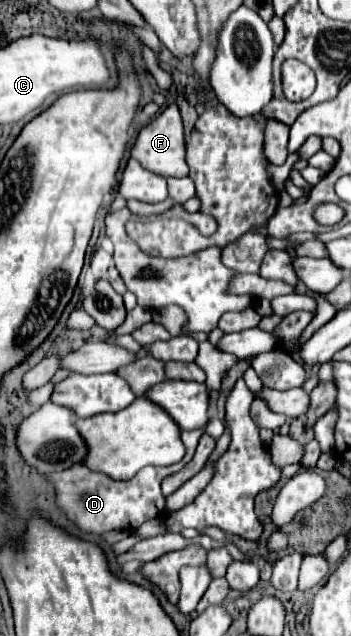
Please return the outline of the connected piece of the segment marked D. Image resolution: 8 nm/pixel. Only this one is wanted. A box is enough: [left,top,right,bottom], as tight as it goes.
[47,431,203,533]

